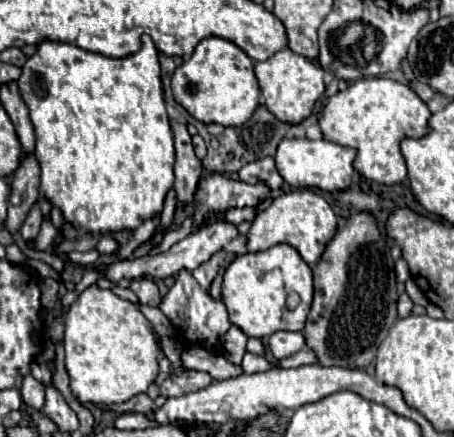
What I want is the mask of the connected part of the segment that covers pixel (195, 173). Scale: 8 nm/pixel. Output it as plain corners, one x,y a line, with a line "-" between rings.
171,121
171,129
173,129
173,137
175,137
175,151
177,151
175,191
179,197
179,201
177,201
177,205
179,205
179,203
187,203
187,199
191,199
191,195
195,193
195,187
203,173
203,165
193,151
187,123

